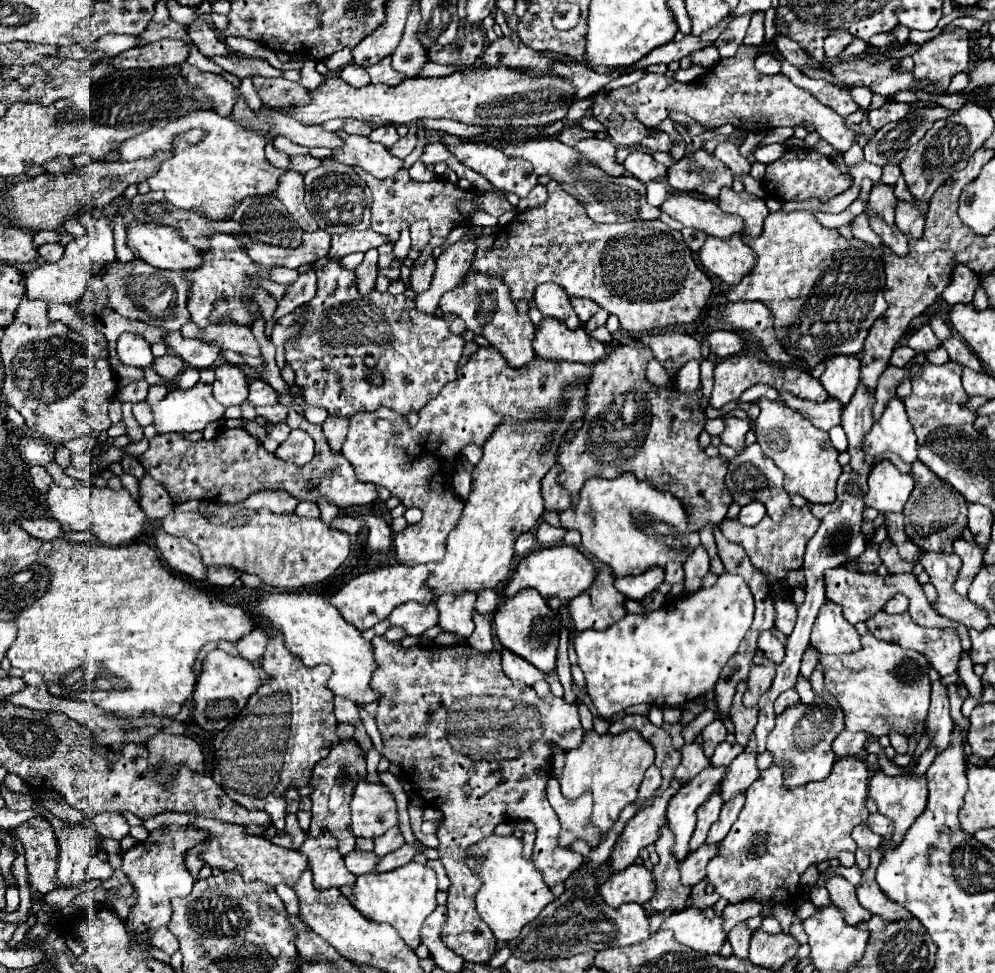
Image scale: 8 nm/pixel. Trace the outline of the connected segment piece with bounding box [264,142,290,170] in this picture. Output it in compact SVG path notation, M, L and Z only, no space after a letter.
M271 142L265 146L264 151L267 160L273 166L277 168L283 168L285 170L290 169L289 156L283 152L278 152Z

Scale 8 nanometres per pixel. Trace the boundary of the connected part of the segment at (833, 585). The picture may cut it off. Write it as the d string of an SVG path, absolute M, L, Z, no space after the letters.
M845 566L839 568L831 568L825 574L825 586L827 586L827 600L839 604L843 608L843 616L851 622L867 622L867 618L871 618L875 612L881 612L887 604L887 600L891 600L895 596L895 592L903 592L905 596L909 596L909 614L911 618L919 624L919 626L935 626L935 628L955 628L955 622L941 618L931 604L927 602L921 584L917 582L917 576L913 574L893 574L893 576L879 576L879 574L859 574L853 570L847 570Z

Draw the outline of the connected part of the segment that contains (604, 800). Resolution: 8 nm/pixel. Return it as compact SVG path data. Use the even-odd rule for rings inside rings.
M595 730L585 732L585 740L579 748L565 754L565 768L559 778L561 792L565 798L575 800L583 792L593 794L593 814L591 822L601 828L601 836L607 834L607 830L617 820L619 812L635 802L637 790L643 782L645 770L653 764L655 750L653 746L641 738L639 730L625 730L621 734L597 734Z

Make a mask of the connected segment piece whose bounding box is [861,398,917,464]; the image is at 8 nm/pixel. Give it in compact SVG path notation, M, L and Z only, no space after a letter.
M891 398L885 406L881 418L871 426L861 442L865 454L881 458L883 452L895 452L905 462L915 462L917 458L917 436L907 418L905 406L899 398Z

